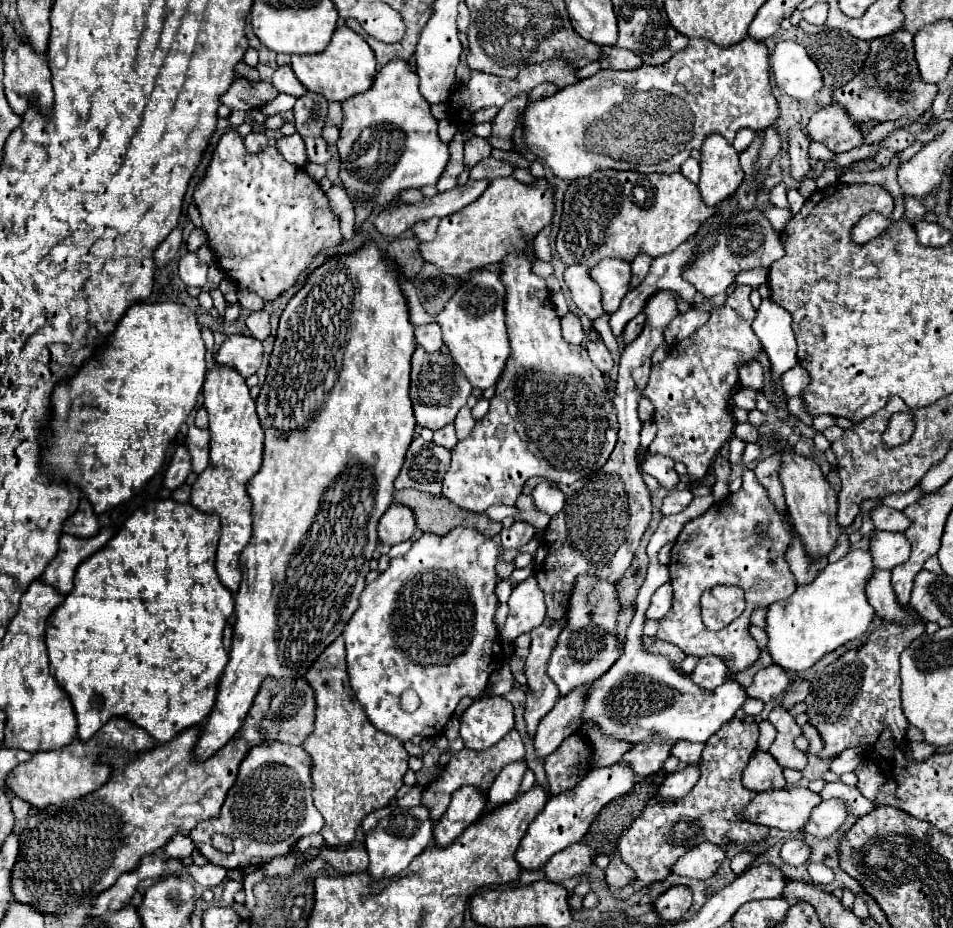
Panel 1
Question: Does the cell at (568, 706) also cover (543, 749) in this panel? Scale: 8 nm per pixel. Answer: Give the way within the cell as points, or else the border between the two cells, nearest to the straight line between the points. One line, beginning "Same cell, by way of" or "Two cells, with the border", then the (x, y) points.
Same cell, by way of (542, 739)

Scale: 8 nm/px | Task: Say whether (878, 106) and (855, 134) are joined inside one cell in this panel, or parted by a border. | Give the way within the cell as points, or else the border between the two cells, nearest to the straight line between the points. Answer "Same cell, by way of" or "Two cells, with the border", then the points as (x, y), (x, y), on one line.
Two cells, with the border (833, 103), (842, 106), (842, 108), (848, 113), (848, 116), (850, 116), (850, 118), (852, 119), (852, 122), (859, 129), (861, 129)

